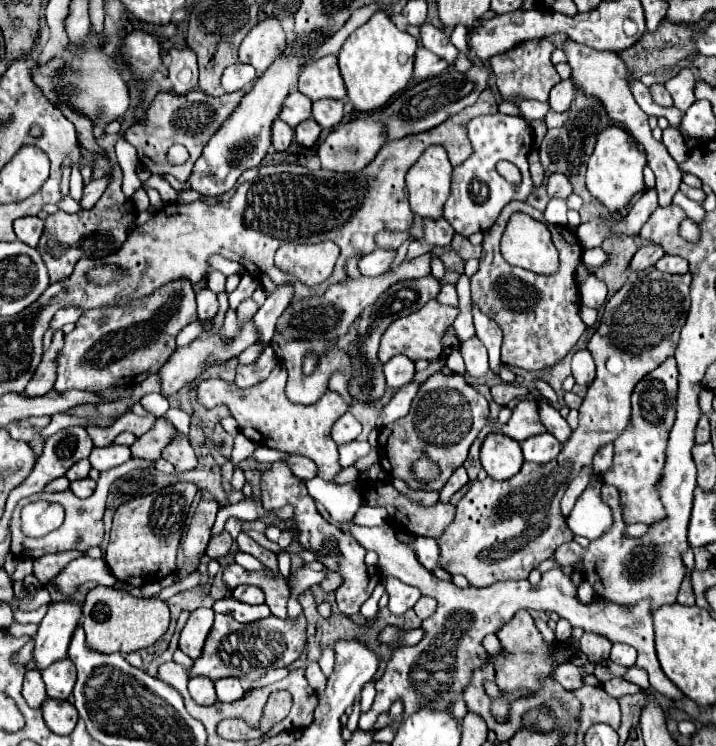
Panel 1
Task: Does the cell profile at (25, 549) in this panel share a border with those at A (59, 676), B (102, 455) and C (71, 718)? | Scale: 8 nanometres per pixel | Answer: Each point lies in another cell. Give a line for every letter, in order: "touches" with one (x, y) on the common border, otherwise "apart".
A: apart
B: touches (116, 467)
C: apart

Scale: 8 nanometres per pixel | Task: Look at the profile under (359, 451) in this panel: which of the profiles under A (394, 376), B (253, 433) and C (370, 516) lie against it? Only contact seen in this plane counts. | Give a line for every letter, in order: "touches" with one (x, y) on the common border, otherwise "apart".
A: apart
B: touches (338, 458)
C: apart

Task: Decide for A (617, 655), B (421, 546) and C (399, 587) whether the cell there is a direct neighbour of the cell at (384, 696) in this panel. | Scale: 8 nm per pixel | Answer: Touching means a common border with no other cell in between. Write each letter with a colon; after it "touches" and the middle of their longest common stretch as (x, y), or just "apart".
A: touches (632, 648)
B: touches (418, 558)
C: touches (406, 583)

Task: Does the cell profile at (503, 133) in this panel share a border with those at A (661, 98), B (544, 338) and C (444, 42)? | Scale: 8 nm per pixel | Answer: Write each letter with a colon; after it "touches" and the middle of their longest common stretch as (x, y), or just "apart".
A: apart
B: touches (502, 209)
C: apart

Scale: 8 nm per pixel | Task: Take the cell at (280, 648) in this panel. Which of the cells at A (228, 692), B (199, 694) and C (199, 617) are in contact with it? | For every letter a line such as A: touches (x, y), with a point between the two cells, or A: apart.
A: touches (228, 677)
B: touches (203, 676)
C: touches (206, 637)

